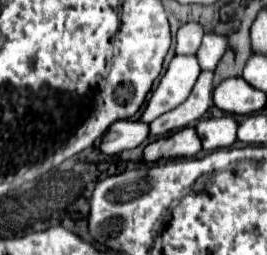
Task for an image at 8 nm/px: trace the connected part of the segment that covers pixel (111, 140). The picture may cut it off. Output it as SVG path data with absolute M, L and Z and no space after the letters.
M122 120L114 122L102 136L100 152L106 156L120 154L122 150L132 150L148 138L148 124L140 120Z

